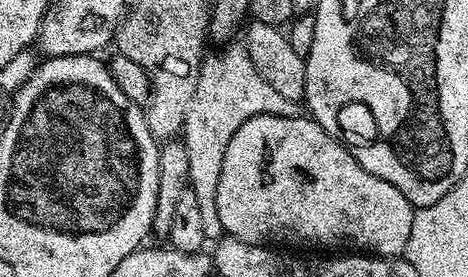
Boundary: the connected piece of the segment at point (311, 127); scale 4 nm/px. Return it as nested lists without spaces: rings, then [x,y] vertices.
[[[255,115],[231,135],[231,143],[227,143],[227,151],[223,155],[223,171],[219,171],[219,187],[215,191],[215,207],[219,211],[219,223],[222,230],[228,236],[239,239],[243,243],[252,245],[268,246],[272,243],[274,246],[281,247],[284,241],[294,241],[297,245],[325,245],[328,241],[346,241],[349,245],[362,245],[362,250],[379,257],[401,257],[407,247],[407,239],[411,235],[411,223],[415,206],[409,202],[399,191],[399,187],[391,187],[383,179],[371,175],[355,159],[355,155],[349,153],[346,145],[336,141],[323,127],[319,127],[317,122],[305,115],[295,117],[280,117],[279,115]]]

